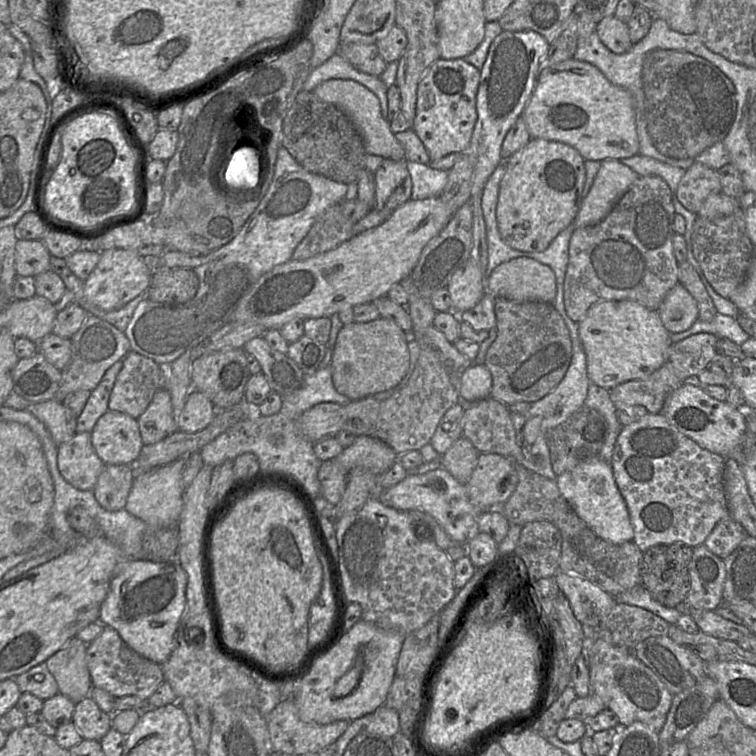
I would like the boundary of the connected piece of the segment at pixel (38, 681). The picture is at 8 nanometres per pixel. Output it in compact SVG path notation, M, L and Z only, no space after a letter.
M45 663L17 675L14 680L22 693L30 693L42 700L60 693L58 684Z

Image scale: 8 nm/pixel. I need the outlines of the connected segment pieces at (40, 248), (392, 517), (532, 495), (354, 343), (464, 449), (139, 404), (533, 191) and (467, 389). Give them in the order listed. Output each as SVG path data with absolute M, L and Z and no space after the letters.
M18 240L15 246L15 270L27 277L50 270L51 254L41 240Z
M370 497L358 512L339 519L336 538L339 550L337 571L345 600L359 603L365 621L410 634L439 614L457 592L453 583L454 562L446 551L416 535L408 512L388 506L378 498Z
M512 460L518 476L516 489L500 509L509 524L553 523L562 536L559 570L584 577L612 596L641 586L643 552L633 543L613 544L598 537L562 496L556 480L548 479Z
M382 317L344 325L337 337L331 366L335 388L351 400L387 391L401 382L410 367L406 332L393 320Z
M461 436L441 456L441 464L458 482L466 484L478 462L480 452Z
M135 351L123 359L111 391L108 409L137 419L148 407L165 381L166 366Z
M530 138L527 144L506 159L499 185L496 221L500 236L507 245L524 252L543 251L574 220L583 198L584 161L572 146L542 138Z
M473 363L461 378L460 399L465 402L475 402L490 396L492 375L485 364Z

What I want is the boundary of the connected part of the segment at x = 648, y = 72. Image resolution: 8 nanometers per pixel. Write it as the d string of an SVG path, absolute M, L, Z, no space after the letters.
M675 50L650 51L643 63L642 82L647 132L654 147L675 159L695 159L728 134L737 112L734 84L718 67L695 54Z

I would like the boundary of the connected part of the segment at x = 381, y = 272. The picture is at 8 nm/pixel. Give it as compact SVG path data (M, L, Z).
M441 196L410 199L395 209L379 226L352 237L336 248L305 260L290 259L263 274L240 300L232 313L231 322L247 322L261 325L266 330L280 330L296 318L330 318L348 306L369 303L385 296L393 285L411 275L424 247L441 232L452 215Z

